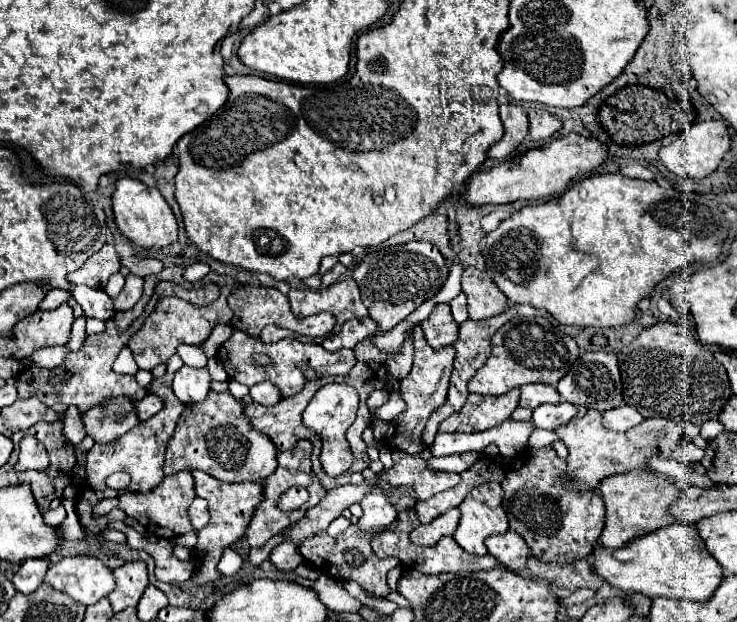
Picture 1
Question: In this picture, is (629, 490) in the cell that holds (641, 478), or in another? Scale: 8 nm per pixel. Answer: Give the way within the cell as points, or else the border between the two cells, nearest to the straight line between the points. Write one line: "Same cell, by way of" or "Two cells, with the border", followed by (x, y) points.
Same cell, by way of (635, 484)

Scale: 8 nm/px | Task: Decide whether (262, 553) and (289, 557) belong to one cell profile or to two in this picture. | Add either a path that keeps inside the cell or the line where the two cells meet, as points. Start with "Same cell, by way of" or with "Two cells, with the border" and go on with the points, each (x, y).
Two cells, with the border (268, 559), (270, 557), (271, 551), (274, 550), (275, 547), (278, 547), (281, 543), (284, 543), (286, 540)

